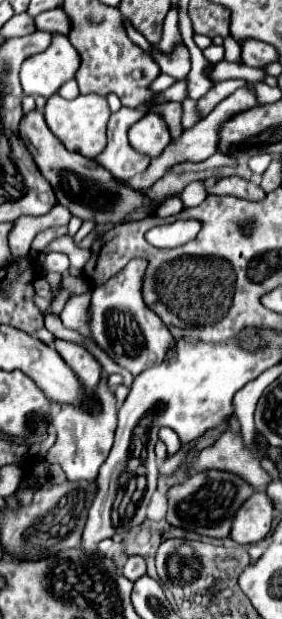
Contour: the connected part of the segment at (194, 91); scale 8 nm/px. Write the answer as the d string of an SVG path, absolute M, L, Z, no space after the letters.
M202 71L200 73L188 73L186 81L188 81L188 97L190 99L200 99L212 87L212 83L208 81L208 77Z

